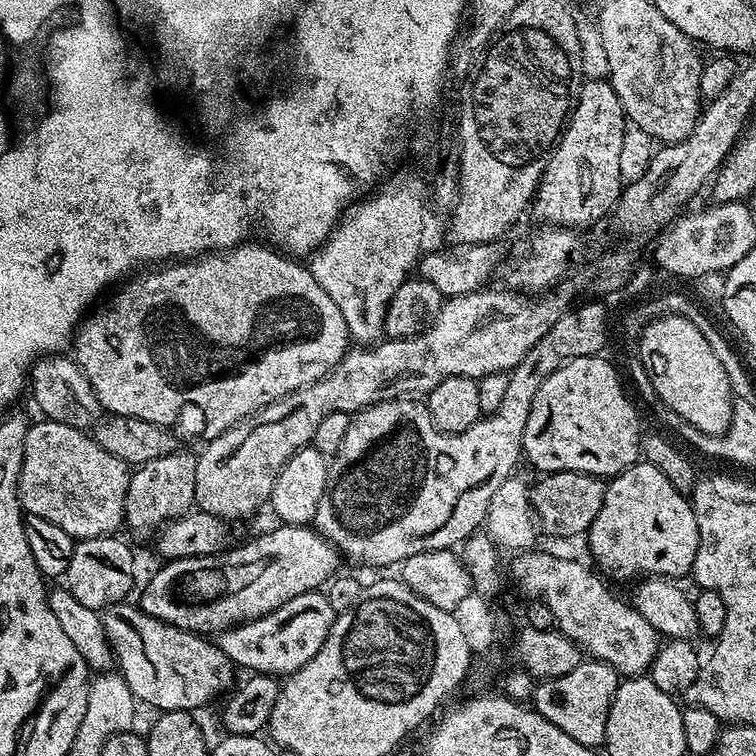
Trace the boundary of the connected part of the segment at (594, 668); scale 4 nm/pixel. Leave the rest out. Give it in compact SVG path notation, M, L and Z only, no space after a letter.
M585 659L574 670L570 670L570 674L549 676L547 680L539 681L536 684L535 710L538 714L542 714L542 718L546 718L546 722L554 722L554 726L558 726L558 730L562 730L562 734L570 734L570 738L574 738L574 742L582 742L582 746L587 748L599 749L604 743L610 706L621 679L620 673L615 672L605 660Z

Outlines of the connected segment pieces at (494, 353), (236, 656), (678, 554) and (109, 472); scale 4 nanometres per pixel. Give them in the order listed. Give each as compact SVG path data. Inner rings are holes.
M568 282L561 283L555 290L545 290L535 298L525 294L520 290L511 290L512 292L499 292L495 286L489 287L487 290L479 292L468 292L465 296L450 296L445 299L443 306L440 308L438 318L434 318L434 322L426 331L417 336L410 338L402 338L401 340L390 340L387 338L381 339L379 342L373 343L371 346L352 346L348 352L338 362L338 366L334 366L334 370L330 370L324 375L321 380L313 384L307 384L304 388L294 390L290 394L286 394L282 398L278 398L270 406L266 406L262 410L258 410L254 414L250 414L246 418L242 418L242 422L238 422L234 426L230 426L222 434L218 434L214 439L207 441L203 446L204 449L198 452L196 456L196 473L194 474L194 486L196 487L196 503L195 507L202 512L209 512L210 515L218 516L225 522L233 522L242 516L252 516L260 507L267 505L272 499L272 491L274 490L274 482L278 478L278 474L282 470L282 466L286 466L286 462L290 462L292 455L298 450L309 447L312 444L314 433L318 431L318 426L330 414L335 412L346 412L355 414L362 411L363 408L370 407L371 404L377 404L383 400L399 400L401 398L420 398L425 394L433 392L436 387L442 382L446 382L446 378L454 378L455 376L470 376L479 378L489 376L495 372L511 373L513 368L518 366L518 362L522 362L522 358L526 358L526 353L529 352L530 346L534 346L534 342L538 342L538 338L542 338L542 334L546 334L546 330L550 330L550 326L554 326L554 322L558 322L558 318L562 318L573 307L574 299L572 300L572 288Z
M323 591L298 594L298 598L290 598L290 602L262 618L224 629L219 633L218 643L237 669L249 668L247 671L252 674L284 678L299 673L322 650L337 615Z
M637 462L607 481L602 510L598 510L598 518L594 518L588 528L587 540L588 548L596 559L595 567L605 577L632 581L649 576L681 578L687 577L692 570L694 554L698 550L698 522L691 499L685 493L674 490L674 486L670 486L670 478L666 478L658 466Z
M45 418L38 420L37 424L35 421L29 427L24 439L22 470L18 478L20 507L27 515L54 522L54 526L66 530L66 534L70 534L77 542L113 535L117 531L116 527L125 523L124 507L128 493L129 465L114 458L114 454L106 454L106 450L102 450L102 446L98 446L98 442L81 429Z

